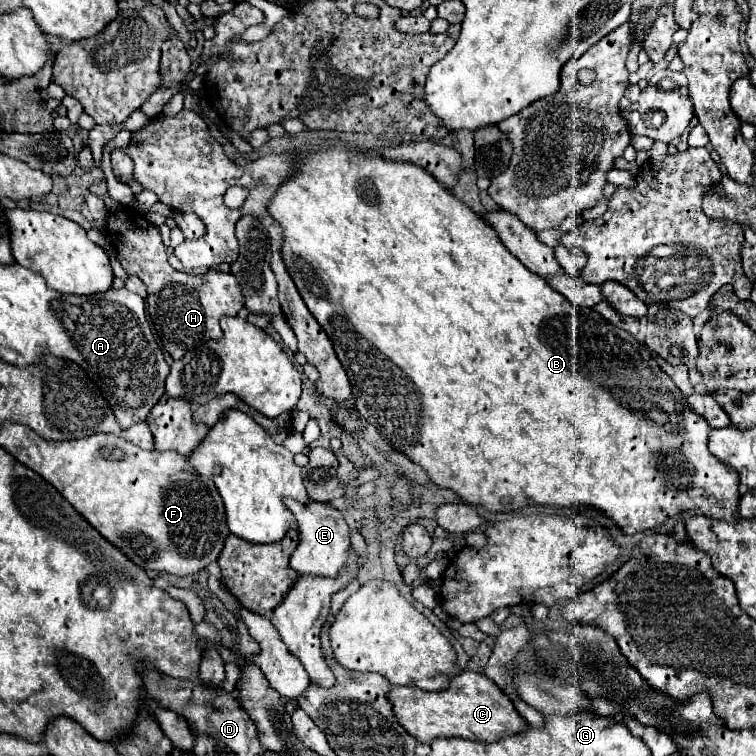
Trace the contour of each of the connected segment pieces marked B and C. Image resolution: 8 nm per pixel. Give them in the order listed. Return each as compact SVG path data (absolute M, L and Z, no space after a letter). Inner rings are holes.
M322 140L318 152L314 148L294 152L294 170L284 180L284 186L278 186L270 196L268 214L282 228L282 260L286 270L304 304L332 340L336 356L348 374L358 414L376 426L396 450L420 464L434 484L450 488L464 502L482 504L490 512L510 512L528 504L592 506L606 512L624 534L660 526L682 510L734 522L740 500L738 474L710 454L708 422L688 408L682 392L656 364L652 352L632 334L610 324L596 310L588 308L578 312L572 302L552 290L544 278L522 266L522 262L500 242L494 228L434 180L432 174L426 174L424 168L384 156L368 156L364 150L342 140Z
M462 672L454 676L448 688L438 692L426 692L410 686L392 686L388 700L394 708L398 722L420 742L432 742L438 736L458 736L470 740L496 742L506 736L514 736L526 728L524 718L516 712L508 696L484 674Z

